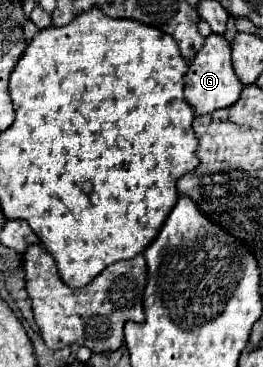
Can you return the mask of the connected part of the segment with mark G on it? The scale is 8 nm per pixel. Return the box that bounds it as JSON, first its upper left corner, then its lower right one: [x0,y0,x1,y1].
[185,34,243,114]

